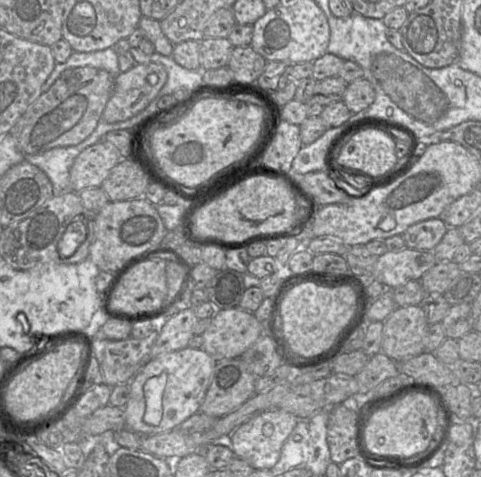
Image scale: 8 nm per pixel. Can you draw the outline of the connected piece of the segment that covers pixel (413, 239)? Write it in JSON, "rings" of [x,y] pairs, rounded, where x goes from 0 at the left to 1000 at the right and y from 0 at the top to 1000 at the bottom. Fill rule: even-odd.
{"rings":[[[906,455],[852,474],[834,495],[848,522],[898,526],[929,488],[931,478],[919,457]]]}

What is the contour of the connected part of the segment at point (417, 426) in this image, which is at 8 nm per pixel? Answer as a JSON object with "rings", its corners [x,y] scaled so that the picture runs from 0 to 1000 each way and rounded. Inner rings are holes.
{"rings":[[[854,824],[815,847],[767,862],[746,908],[748,943],[769,958],[834,966],[881,943],[906,897],[909,860],[902,839],[888,826]]]}

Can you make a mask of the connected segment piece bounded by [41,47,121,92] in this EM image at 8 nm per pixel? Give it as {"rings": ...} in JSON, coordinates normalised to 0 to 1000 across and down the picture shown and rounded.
{"rings":[[[233,99],[193,109],[156,109],[131,132],[116,132],[106,155],[85,182],[85,191],[98,191],[123,159],[139,145],[189,138],[227,151],[235,161],[252,153],[247,145],[247,115]]]}

